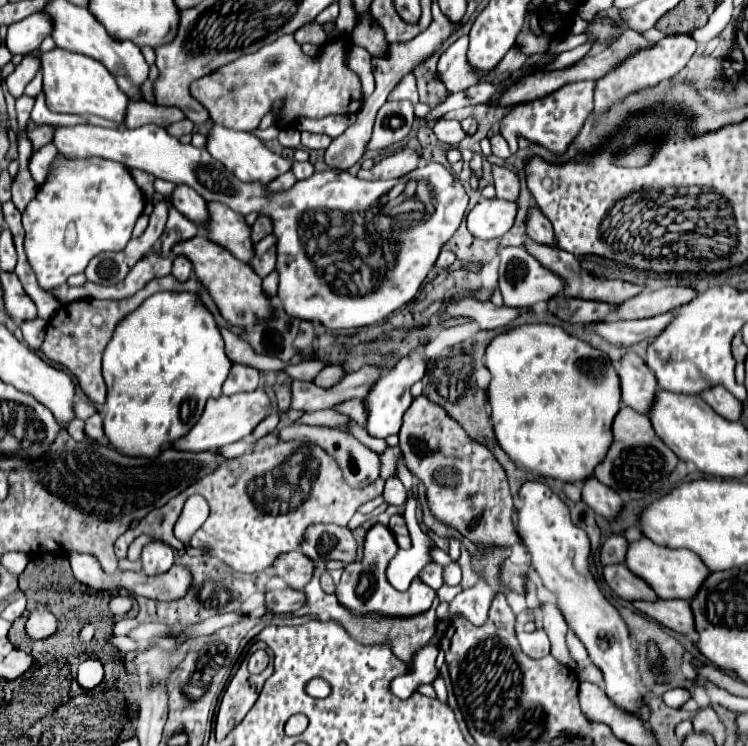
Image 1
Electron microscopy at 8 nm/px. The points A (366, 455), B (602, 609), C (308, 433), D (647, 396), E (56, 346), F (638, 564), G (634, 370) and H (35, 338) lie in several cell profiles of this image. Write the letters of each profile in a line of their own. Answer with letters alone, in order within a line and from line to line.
A C
B
D G
E
F
H

